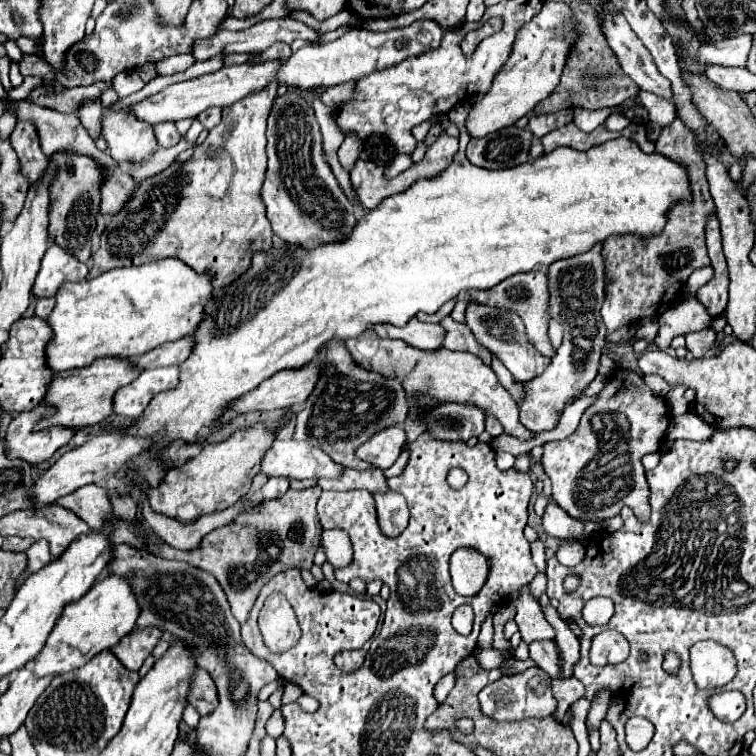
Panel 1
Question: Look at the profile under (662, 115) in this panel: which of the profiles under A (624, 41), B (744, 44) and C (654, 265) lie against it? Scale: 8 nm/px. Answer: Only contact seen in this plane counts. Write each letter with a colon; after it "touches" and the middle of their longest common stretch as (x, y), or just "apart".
A: touches (656, 95)
B: apart
C: touches (669, 123)

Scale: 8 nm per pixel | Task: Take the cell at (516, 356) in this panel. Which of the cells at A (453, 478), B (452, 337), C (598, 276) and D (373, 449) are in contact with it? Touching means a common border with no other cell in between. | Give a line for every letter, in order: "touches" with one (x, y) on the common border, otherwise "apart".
A: apart
B: touches (478, 340)
C: touches (539, 373)
D: apart

